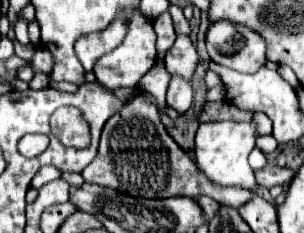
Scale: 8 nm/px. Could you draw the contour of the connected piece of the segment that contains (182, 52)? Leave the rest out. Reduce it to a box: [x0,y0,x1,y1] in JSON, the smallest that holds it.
[165,35,199,79]

